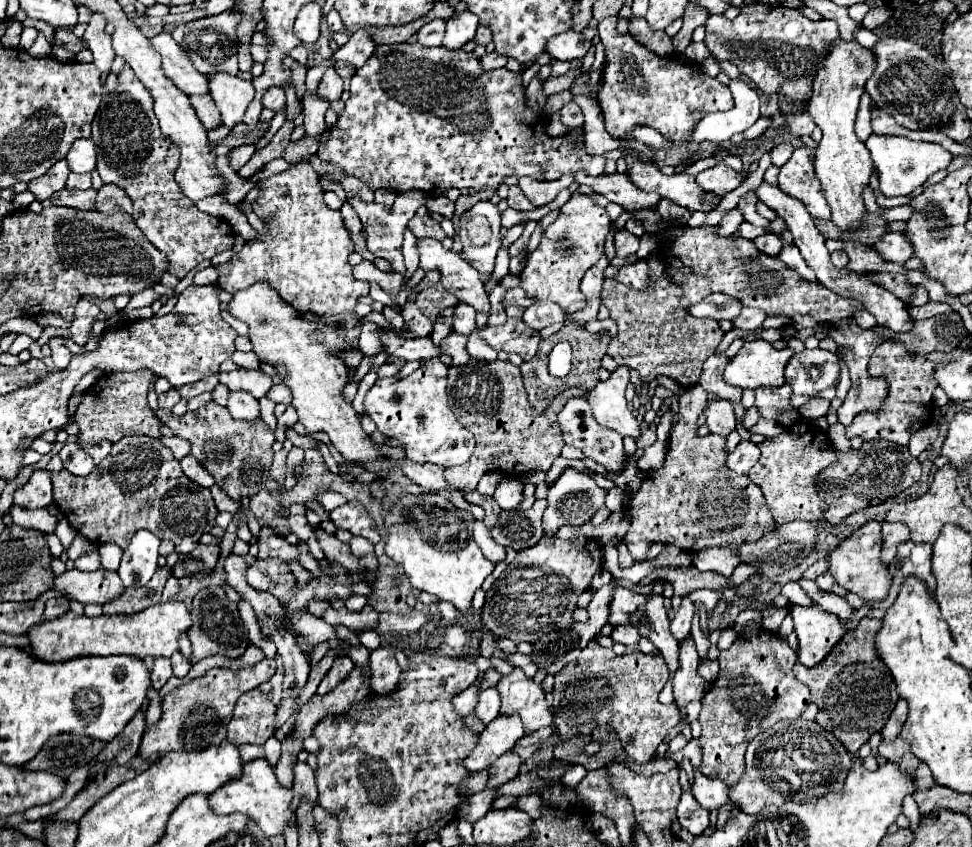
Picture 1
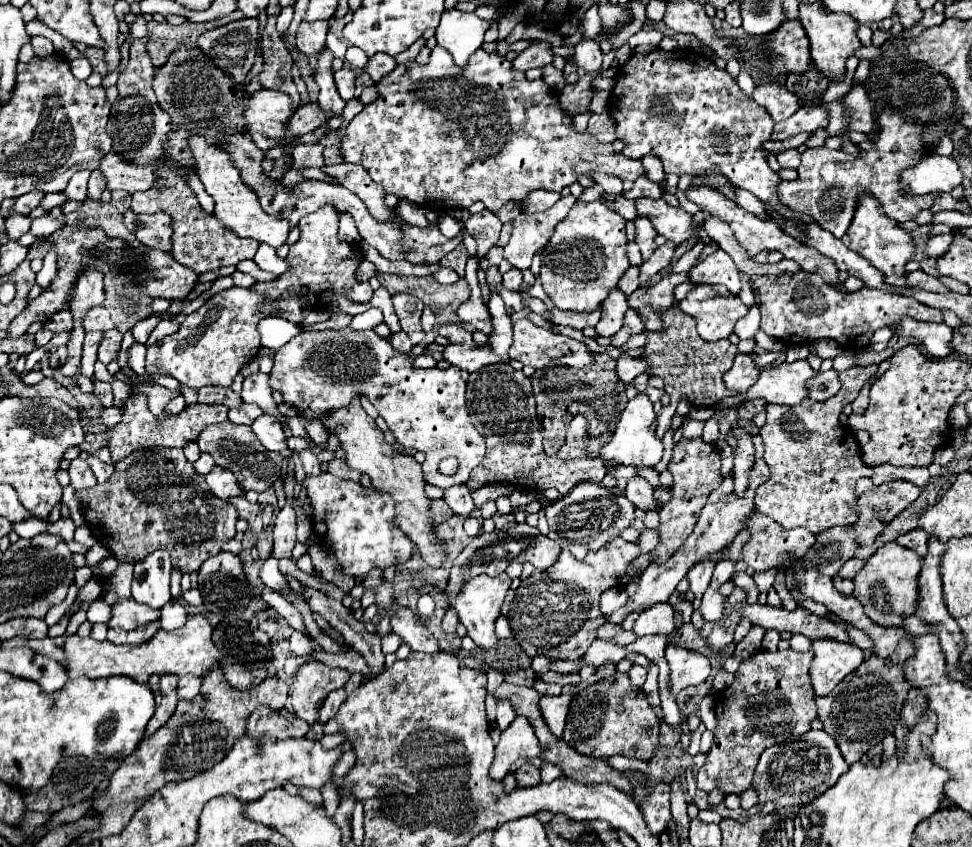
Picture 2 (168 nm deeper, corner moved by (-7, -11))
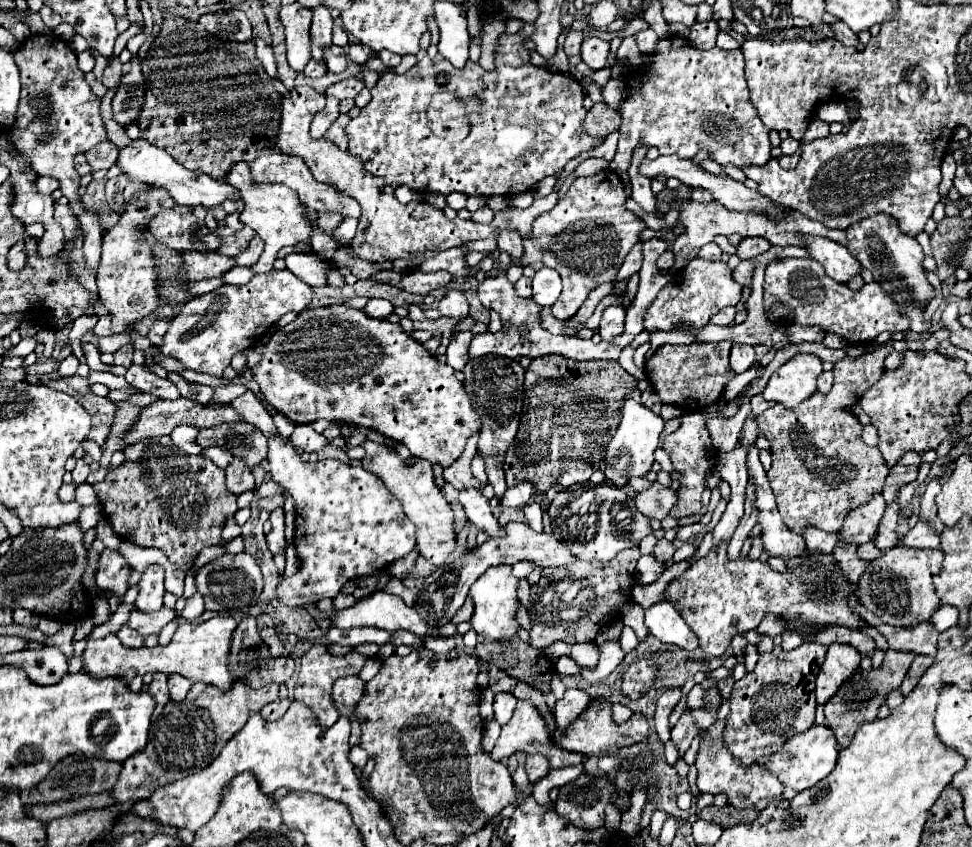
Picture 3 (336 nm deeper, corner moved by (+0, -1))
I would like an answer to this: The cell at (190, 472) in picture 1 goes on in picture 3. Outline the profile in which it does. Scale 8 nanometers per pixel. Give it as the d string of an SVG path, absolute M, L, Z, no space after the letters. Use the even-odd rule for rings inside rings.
M234 457L224 469L224 473L226 473L226 487L230 493L240 495L246 489L254 489L254 477L242 459Z

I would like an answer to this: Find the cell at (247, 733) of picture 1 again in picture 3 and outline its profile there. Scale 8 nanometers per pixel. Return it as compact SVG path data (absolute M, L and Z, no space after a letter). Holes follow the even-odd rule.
M276 699L272 703L268 703L266 707L262 707L260 715L266 719L266 721L278 721L290 707L290 699Z

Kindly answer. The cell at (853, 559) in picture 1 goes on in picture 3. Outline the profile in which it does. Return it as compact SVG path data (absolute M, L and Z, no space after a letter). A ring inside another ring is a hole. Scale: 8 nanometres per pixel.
M894 547L882 551L882 555L868 563L856 585L856 597L860 603L880 617L886 625L918 625L928 621L932 613L940 607L940 599L932 585L932 575L940 573L944 553L940 549L912 549L912 547Z

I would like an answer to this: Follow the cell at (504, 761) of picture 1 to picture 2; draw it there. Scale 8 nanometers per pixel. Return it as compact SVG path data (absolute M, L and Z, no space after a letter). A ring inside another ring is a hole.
M525 763L517 773L517 785L519 787L535 787L541 783L541 773L539 773L539 767L531 765L531 763Z

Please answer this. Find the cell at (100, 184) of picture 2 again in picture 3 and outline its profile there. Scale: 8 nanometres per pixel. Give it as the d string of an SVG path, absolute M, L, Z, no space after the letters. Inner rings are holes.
M104 141L96 147L92 147L90 151L84 153L92 171L102 171L102 169L110 169L118 157L118 147L110 141Z

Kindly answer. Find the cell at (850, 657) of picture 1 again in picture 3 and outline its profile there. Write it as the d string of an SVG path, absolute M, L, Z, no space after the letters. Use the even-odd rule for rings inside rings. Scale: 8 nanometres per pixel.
M886 651L884 655L884 663L878 669L856 669L854 675L850 679L846 679L846 683L830 697L830 701L824 705L824 715L826 715L826 725L834 731L838 745L844 749L850 745L850 741L854 739L858 727L862 723L874 721L878 715L878 709L886 703L886 697L900 687L906 671L910 669L910 663L916 655L912 651Z

